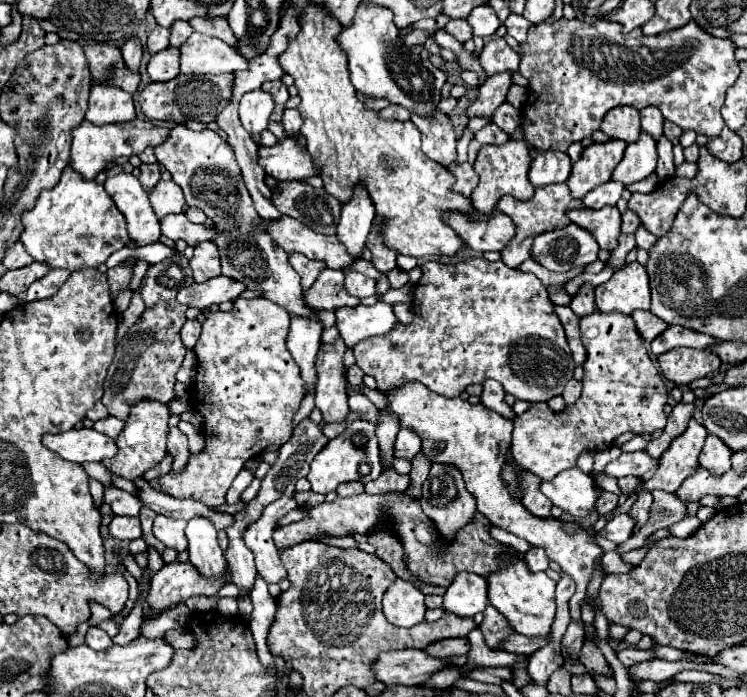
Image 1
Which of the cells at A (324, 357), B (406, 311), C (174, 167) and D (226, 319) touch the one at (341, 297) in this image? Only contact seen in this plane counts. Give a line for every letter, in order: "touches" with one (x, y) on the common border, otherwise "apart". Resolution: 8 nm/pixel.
A: apart
B: apart
C: touches (312, 308)
D: apart

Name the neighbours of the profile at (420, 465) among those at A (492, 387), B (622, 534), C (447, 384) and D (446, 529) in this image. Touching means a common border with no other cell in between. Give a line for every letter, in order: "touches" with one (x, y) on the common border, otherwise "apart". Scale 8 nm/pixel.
A: apart
B: apart
C: apart
D: touches (423, 480)

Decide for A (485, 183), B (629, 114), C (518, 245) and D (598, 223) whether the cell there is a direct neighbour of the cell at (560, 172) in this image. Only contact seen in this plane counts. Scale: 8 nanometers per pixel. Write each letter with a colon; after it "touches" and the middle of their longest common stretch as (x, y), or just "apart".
A: touches (528, 169)
B: apart
C: touches (550, 183)
D: apart

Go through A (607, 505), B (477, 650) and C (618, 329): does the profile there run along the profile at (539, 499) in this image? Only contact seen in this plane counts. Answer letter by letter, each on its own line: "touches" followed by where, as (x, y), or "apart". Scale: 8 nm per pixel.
A: apart
B: apart
C: touches (533, 474)

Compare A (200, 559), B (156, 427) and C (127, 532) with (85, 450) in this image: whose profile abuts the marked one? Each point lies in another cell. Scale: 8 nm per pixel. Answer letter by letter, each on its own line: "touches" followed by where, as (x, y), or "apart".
A: apart
B: touches (114, 455)
C: apart

